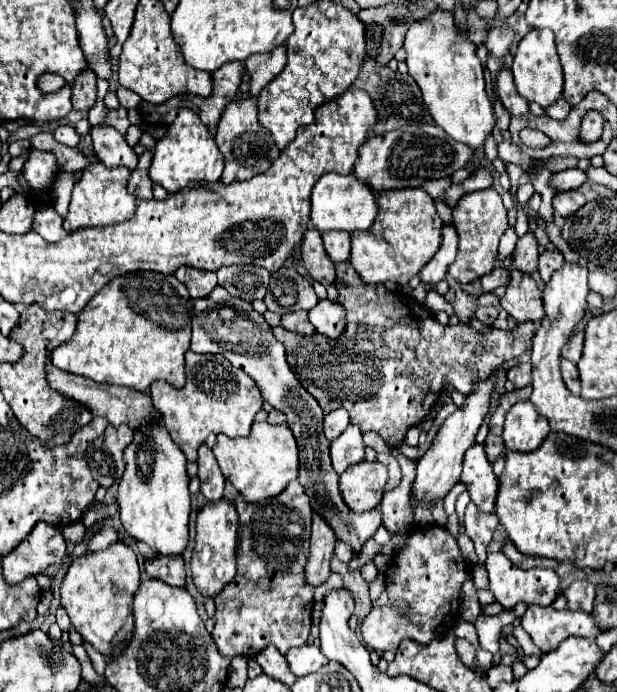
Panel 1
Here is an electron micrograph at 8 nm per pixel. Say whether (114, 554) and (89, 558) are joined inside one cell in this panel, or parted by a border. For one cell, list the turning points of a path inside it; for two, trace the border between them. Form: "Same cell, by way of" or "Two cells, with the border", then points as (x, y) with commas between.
Same cell, by way of (102, 556)

